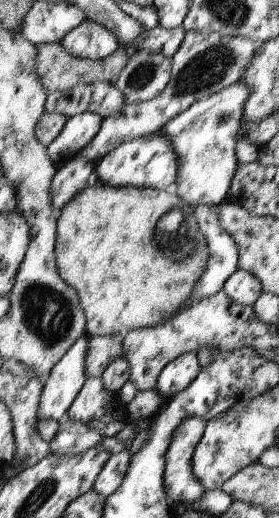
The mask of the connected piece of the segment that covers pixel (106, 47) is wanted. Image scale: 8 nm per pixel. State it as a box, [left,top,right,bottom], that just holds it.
[60,19,119,61]

